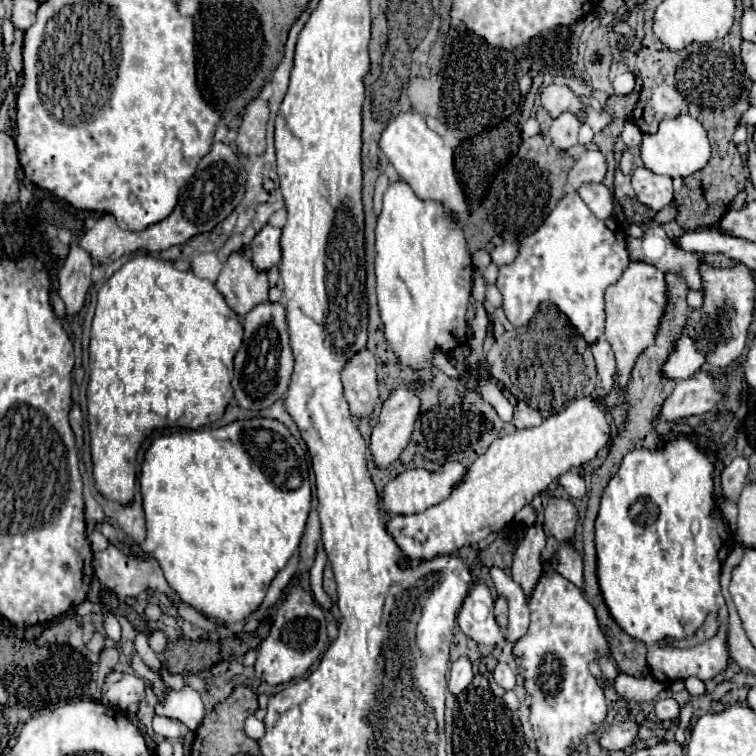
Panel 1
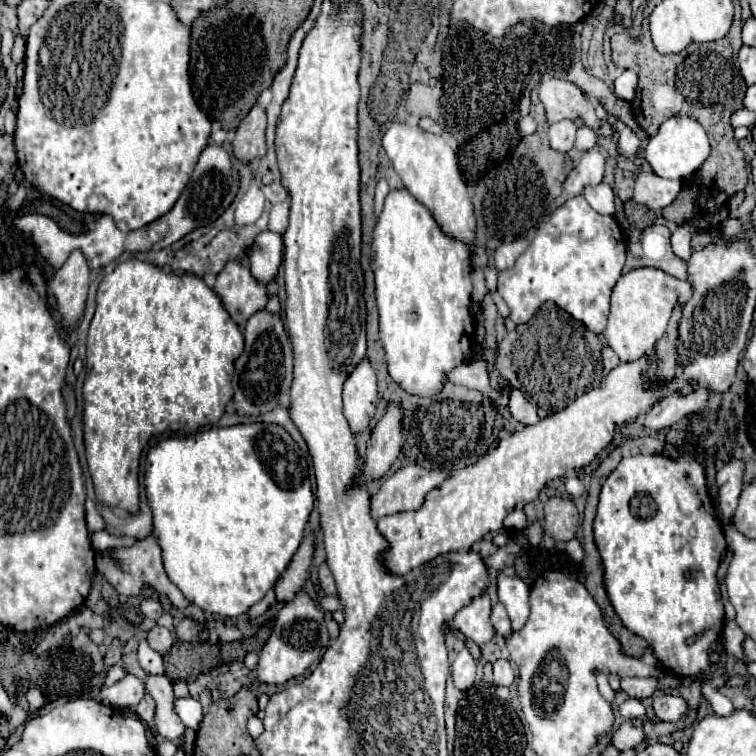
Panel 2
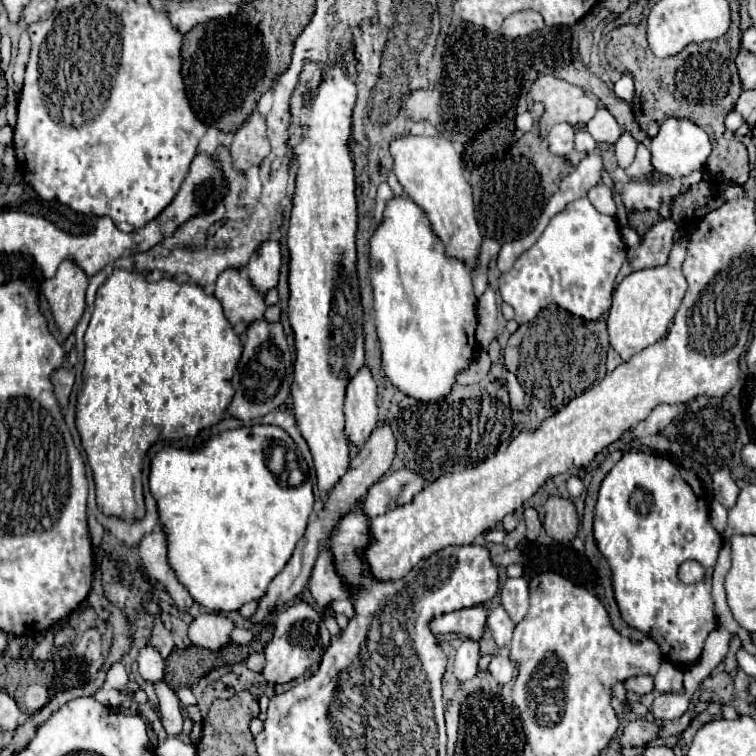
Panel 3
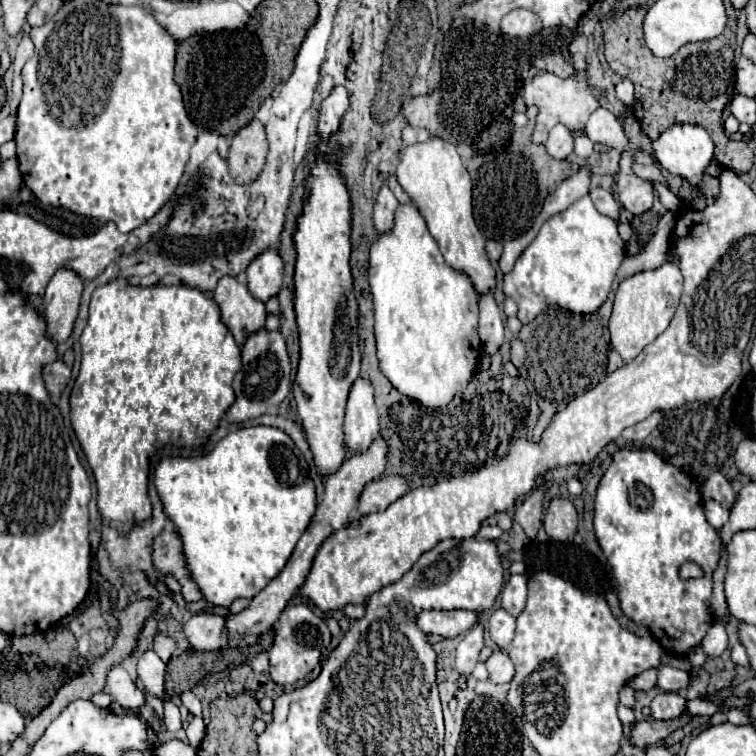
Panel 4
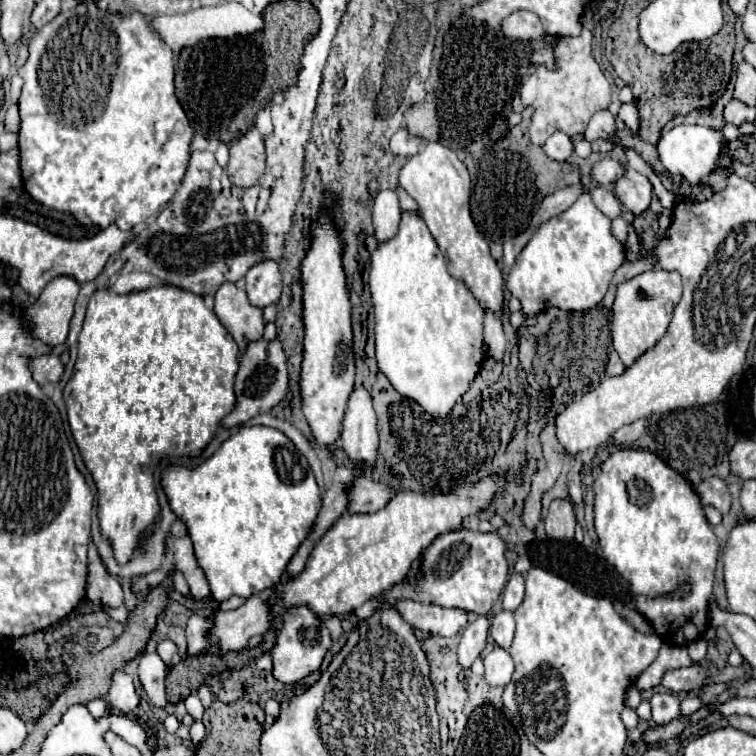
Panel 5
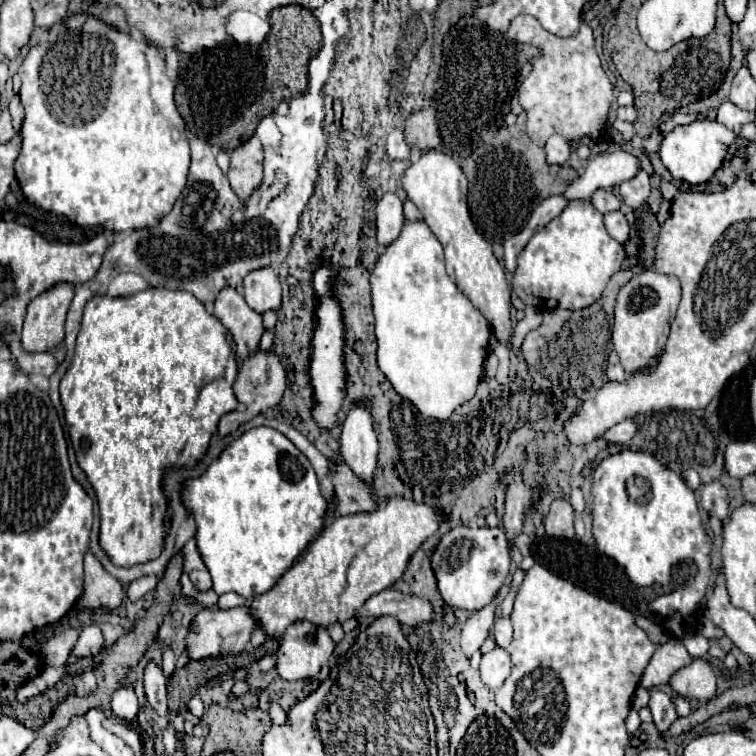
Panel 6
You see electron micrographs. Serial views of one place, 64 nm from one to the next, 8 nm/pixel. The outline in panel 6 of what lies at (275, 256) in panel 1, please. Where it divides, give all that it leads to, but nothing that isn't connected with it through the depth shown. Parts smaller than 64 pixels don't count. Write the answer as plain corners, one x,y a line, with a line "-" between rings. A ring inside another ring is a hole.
264,266
252,270
244,278
244,300
246,304
264,314
266,310
278,310
282,300
282,286
276,270
272,266

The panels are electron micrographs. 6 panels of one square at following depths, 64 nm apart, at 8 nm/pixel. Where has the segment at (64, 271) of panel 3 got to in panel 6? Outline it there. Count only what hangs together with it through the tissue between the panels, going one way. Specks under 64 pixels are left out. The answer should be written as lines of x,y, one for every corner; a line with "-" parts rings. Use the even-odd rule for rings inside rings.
54,284
28,304
22,328
22,346
28,352
46,352
64,340
64,322
74,298
74,286

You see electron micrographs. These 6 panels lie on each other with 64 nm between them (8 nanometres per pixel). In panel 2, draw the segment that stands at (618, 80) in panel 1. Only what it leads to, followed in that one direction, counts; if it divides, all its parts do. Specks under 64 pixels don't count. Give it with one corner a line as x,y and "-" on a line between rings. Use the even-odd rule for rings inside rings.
624,70
616,80
614,80
614,94
622,100
632,100
636,96
636,84
638,76
632,70

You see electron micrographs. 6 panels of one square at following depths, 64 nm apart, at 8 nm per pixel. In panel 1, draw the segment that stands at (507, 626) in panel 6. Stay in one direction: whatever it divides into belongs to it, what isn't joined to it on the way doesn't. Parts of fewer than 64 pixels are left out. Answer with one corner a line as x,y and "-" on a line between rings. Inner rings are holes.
498,596
498,600
496,600
496,620
498,620
498,624
502,626
502,628
506,628
506,624
508,624
508,600
504,598
504,596

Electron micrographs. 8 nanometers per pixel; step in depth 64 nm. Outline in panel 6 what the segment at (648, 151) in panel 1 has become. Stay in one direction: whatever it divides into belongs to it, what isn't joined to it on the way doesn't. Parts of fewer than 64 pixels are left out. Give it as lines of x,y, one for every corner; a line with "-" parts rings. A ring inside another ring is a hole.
698,120
698,122
686,124
686,126
680,126
680,128
674,128
672,132
668,132
660,144
658,154
662,158
662,164
670,170
670,174
674,178
682,178
684,182
696,186
696,184
708,182
714,176
714,172
722,166
722,160
726,156
728,146
736,138
738,138
736,132
732,132
730,128
724,128
724,124

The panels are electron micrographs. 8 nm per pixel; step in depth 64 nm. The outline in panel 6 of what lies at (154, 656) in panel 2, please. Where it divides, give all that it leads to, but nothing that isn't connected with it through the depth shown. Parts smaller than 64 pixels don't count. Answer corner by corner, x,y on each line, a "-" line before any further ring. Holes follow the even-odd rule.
148,660
144,668
144,690
150,706
160,714
166,716
166,676
162,672
162,666
156,660

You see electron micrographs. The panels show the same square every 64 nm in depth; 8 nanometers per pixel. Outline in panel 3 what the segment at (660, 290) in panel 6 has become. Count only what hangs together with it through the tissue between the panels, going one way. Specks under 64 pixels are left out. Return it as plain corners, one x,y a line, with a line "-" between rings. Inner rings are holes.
677,230
673,240
670,260
666,266
644,268
644,270
632,272
614,290
614,302
612,302
606,324
608,324
610,346
622,356
622,360
630,360
630,356
634,356
636,352
642,352
644,348
652,346
656,340
664,338
688,290
688,284
682,276
682,262
686,256
688,238
682,230

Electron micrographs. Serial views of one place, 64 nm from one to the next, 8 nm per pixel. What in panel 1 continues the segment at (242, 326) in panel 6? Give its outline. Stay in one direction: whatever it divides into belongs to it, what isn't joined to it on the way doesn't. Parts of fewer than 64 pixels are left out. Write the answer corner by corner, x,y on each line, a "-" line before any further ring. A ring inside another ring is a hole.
232,252
216,280
216,288
226,304
244,318
256,304
268,300
268,278
264,270
256,270
252,260
242,252

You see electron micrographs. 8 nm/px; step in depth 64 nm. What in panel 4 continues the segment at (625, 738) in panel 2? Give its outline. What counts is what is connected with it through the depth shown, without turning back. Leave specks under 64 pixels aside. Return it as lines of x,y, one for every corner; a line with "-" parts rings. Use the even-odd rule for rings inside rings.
640,720
632,724
630,742
638,748
648,748
660,740
664,740
668,734
676,730
676,720

